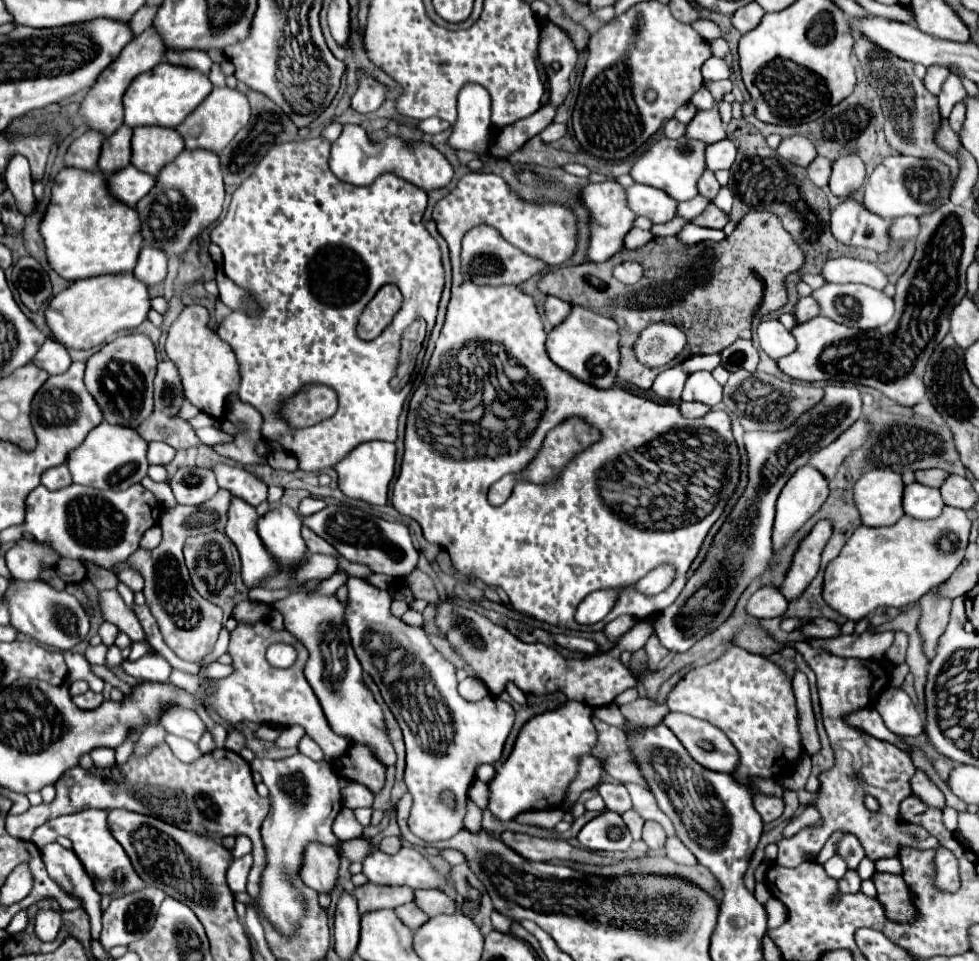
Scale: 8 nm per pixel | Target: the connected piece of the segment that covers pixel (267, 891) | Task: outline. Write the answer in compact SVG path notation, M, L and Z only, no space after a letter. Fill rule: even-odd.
M301 752L283 760L255 758L251 768L263 776L265 786L269 788L271 812L263 822L261 836L265 844L265 870L261 876L261 892L257 898L247 892L235 894L235 898L247 906L253 906L281 936L295 936L301 918L305 916L305 900L295 890L293 880L299 878L299 868L303 864L303 852L309 842L319 842L325 846L339 844L339 838L333 836L331 824L337 812L343 808L339 782L333 768L323 760L315 762Z

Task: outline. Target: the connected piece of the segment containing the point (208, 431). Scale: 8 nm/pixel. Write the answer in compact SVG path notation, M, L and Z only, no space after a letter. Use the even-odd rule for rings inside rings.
M211 426L211 428L197 428L195 430L195 434L199 434L199 440L203 442L203 444L207 444L207 446L215 446L215 444L227 444L227 440L229 440L229 436L227 434L223 434L219 428L215 428L215 426Z

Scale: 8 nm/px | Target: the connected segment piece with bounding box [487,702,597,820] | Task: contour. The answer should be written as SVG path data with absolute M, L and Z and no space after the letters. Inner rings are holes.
M567 702L555 712L531 718L519 732L511 756L497 768L491 784L489 810L499 820L511 820L527 810L555 810L563 802L567 784L575 778L577 758L587 754L597 742L591 722L591 708L579 702Z

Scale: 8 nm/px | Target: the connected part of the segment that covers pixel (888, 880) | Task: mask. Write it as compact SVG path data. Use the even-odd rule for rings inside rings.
M873 874L873 882L877 886L877 900L883 904L889 920L903 924L917 920L917 908L913 904L911 890L901 876Z

